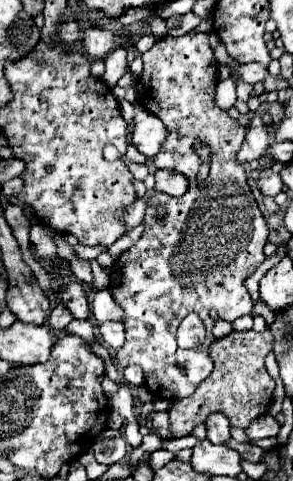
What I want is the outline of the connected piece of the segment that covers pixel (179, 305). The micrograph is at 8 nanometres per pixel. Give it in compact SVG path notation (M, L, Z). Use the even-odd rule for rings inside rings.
M196 30L178 38L164 36L146 54L142 54L142 60L144 60L144 70L136 80L138 100L144 104L146 110L156 114L168 130L168 136L160 152L156 154L154 164L156 168L172 168L176 172L186 174L186 178L190 180L190 188L184 196L178 198L157 192L148 202L144 214L142 238L134 246L130 246L124 254L120 254L120 258L112 266L110 292L126 312L126 322L124 322L126 344L118 350L116 360L122 368L130 364L142 366L146 386L154 396L164 400L180 400L194 394L200 382L206 380L212 372L212 358L208 354L208 348L214 342L212 336L214 320L208 316L208 310L216 308L218 318L226 322L234 322L240 316L252 314L254 304L244 286L244 280L252 276L254 270L266 258L262 248L268 240L268 226L248 188L244 168L240 162L236 162L236 152L244 142L246 128L240 126L238 120L230 118L226 110L220 110L214 102L216 84L218 84L218 62L210 48L208 36ZM198 138L210 144L214 152L212 172L208 174L208 180L202 186L196 184L196 172L200 162L198 162L198 154L192 148L194 140ZM158 206L168 208L168 218L164 222L160 222L156 216ZM190 312L196 312L200 318L204 318L206 340L196 348L182 350L176 344L176 330Z

